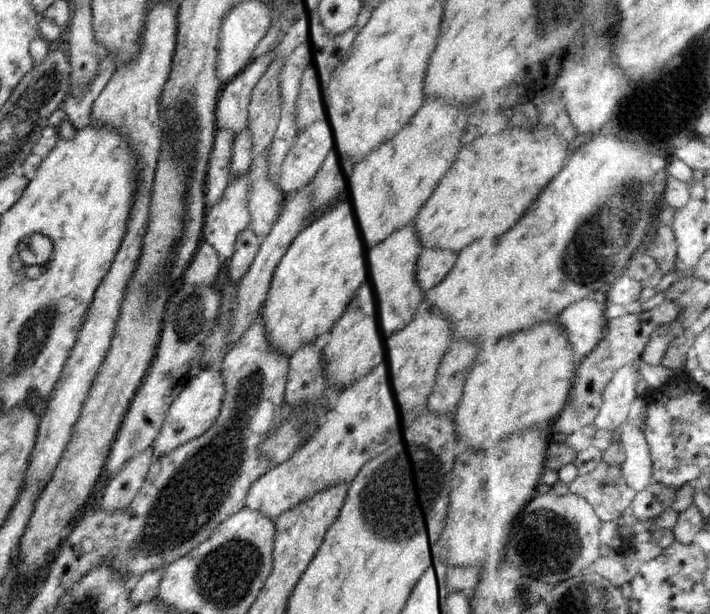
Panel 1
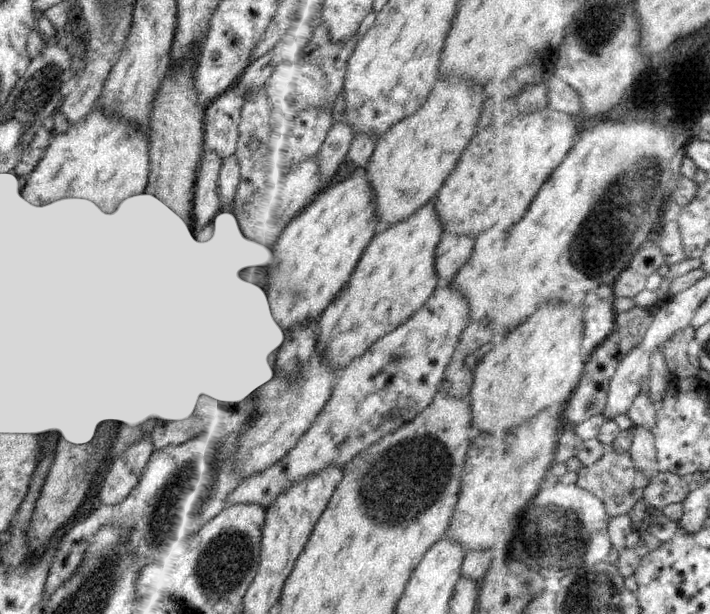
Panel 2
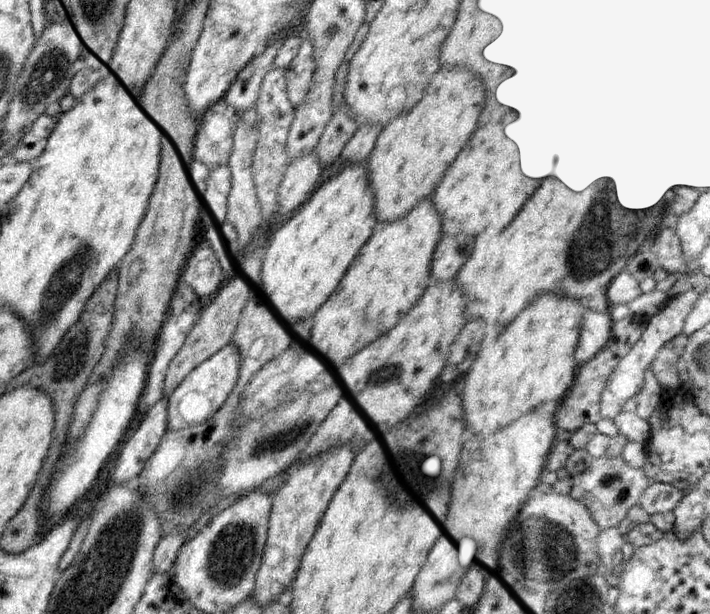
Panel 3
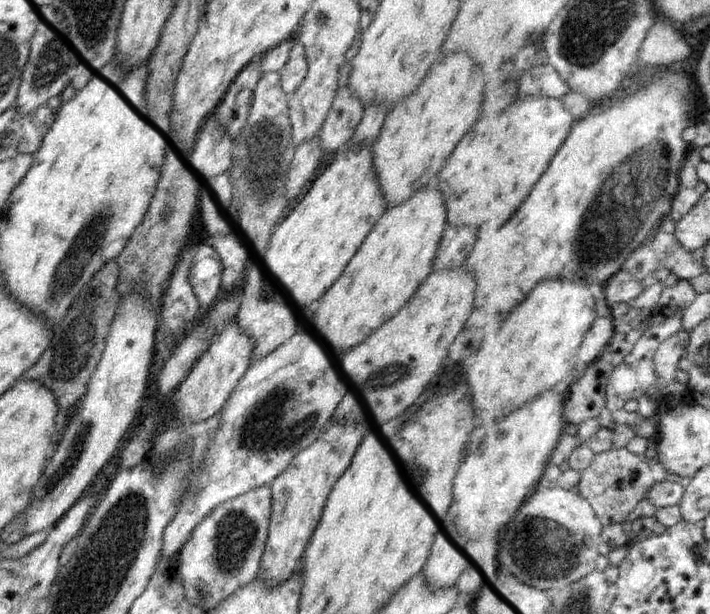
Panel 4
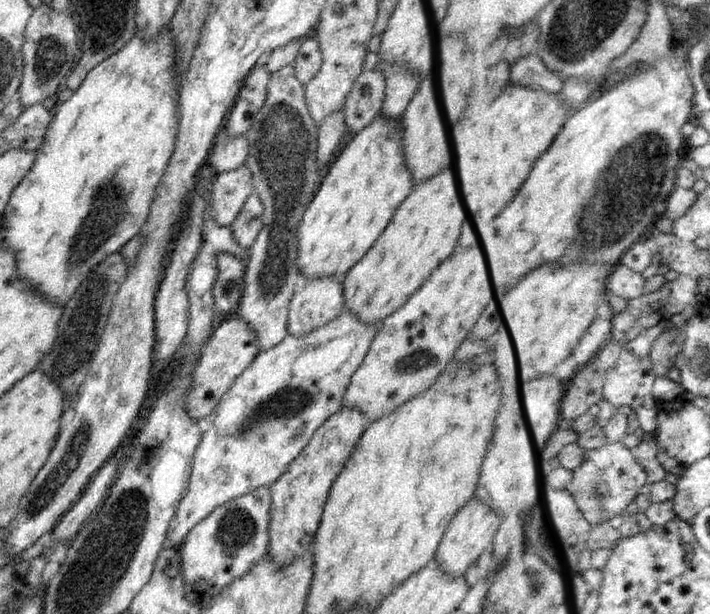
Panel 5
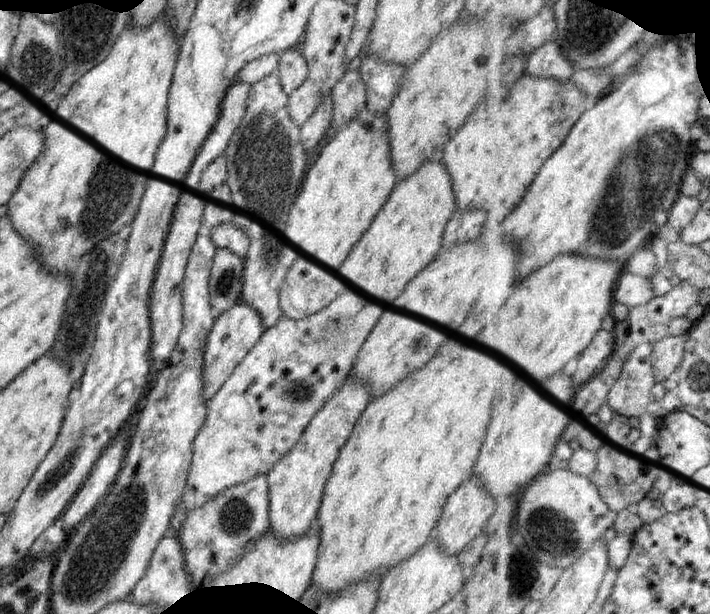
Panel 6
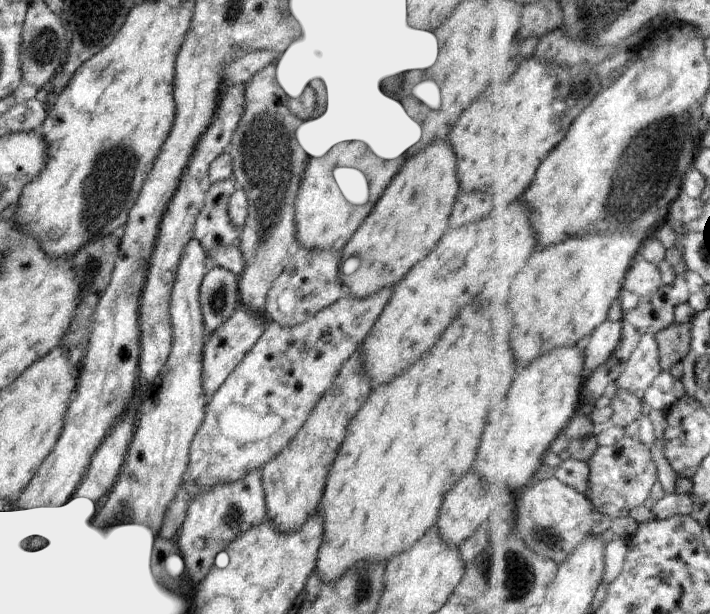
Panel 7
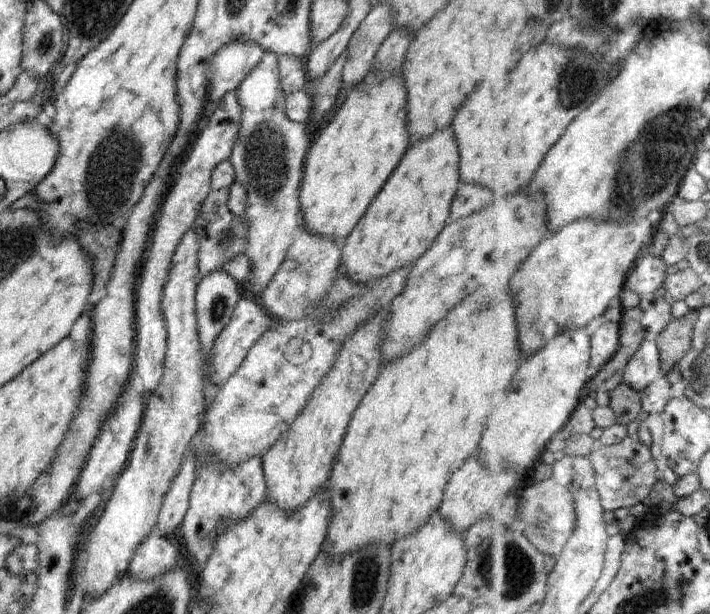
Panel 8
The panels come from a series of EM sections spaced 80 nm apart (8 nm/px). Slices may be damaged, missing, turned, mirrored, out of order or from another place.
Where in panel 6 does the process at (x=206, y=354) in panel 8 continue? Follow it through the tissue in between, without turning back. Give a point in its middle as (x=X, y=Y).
(x=227, y=272)

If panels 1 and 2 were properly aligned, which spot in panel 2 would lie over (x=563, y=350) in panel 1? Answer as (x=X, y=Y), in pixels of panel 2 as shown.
(x=569, y=344)

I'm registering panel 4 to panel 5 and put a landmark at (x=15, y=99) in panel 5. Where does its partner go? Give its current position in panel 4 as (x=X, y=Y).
(x=18, y=94)

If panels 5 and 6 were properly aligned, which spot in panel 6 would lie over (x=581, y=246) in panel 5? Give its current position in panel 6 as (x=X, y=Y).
(x=585, y=254)

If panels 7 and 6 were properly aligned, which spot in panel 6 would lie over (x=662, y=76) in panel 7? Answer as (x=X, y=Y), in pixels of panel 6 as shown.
(x=660, y=80)

